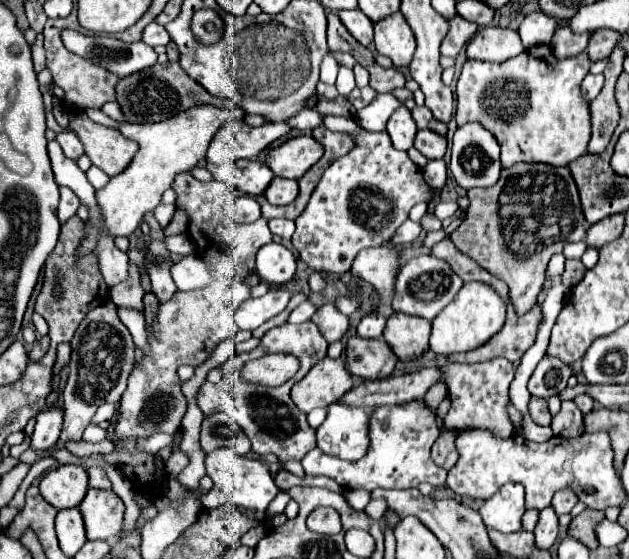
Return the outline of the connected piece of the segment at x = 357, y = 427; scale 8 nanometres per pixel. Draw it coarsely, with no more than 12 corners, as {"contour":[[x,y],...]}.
{"contour":[[329,406],[317,448],[359,460],[369,446],[361,408]]}

